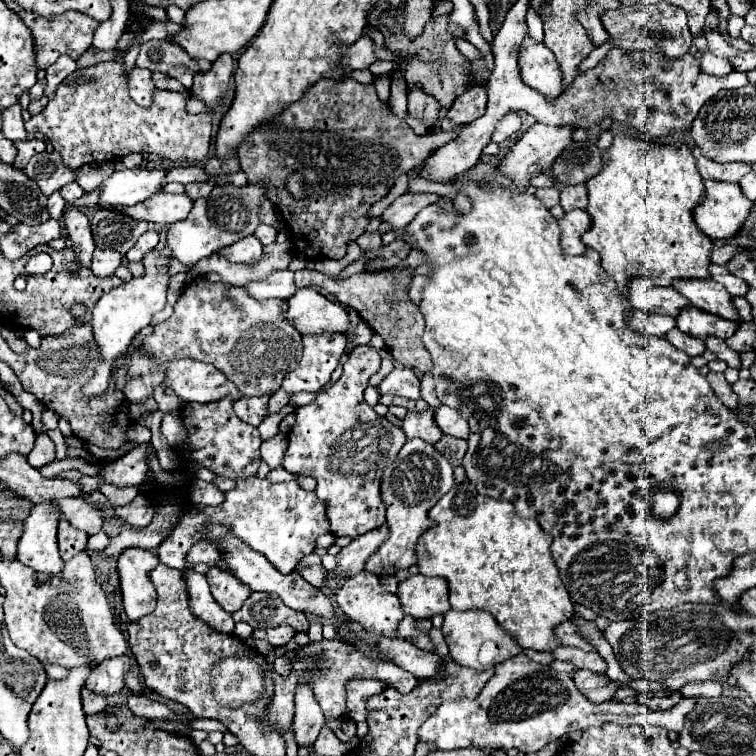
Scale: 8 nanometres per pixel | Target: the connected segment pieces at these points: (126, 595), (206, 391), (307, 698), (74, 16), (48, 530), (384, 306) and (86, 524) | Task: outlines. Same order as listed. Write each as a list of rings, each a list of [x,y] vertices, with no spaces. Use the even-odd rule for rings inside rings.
[[[127,548],[119,554],[117,572],[123,596],[125,614],[129,620],[139,620],[151,614],[155,608],[155,586],[151,582],[151,572],[159,564],[155,552],[143,548]]]
[[[193,360],[169,362],[165,386],[185,402],[215,402],[223,396],[241,400],[243,394],[213,364]]]
[[[299,682],[295,692],[295,720],[293,720],[297,744],[311,746],[317,740],[323,724],[325,724],[325,716],[311,692],[311,684]]]
[[[17,8],[15,12],[27,24],[27,28],[33,32],[35,52],[37,52],[37,68],[43,68],[43,70],[47,70],[51,64],[55,64],[55,60],[63,54],[71,56],[73,60],[79,60],[79,56],[83,56],[87,52],[87,48],[91,46],[93,32],[99,26],[97,20],[91,20],[89,16],[83,16],[75,10],[67,10],[65,14],[59,14],[59,16],[39,16],[39,14],[21,10],[21,8]]]
[[[53,502],[35,504],[31,516],[25,518],[25,532],[19,540],[17,560],[37,572],[37,580],[47,582],[51,576],[61,576],[63,560],[57,550],[59,510]]]
[[[397,268],[397,270],[387,270],[387,272],[377,272],[377,274],[355,274],[347,280],[339,280],[337,276],[325,276],[315,270],[299,270],[295,272],[295,284],[297,288],[309,288],[309,286],[321,286],[329,294],[337,296],[337,300],[343,306],[355,308],[361,318],[377,332],[383,336],[393,360],[399,364],[413,368],[421,374],[433,368],[431,356],[425,350],[421,342],[421,334],[425,328],[425,320],[417,312],[417,306],[409,302],[409,286],[413,280],[413,268]]]
[[[63,498],[57,502],[63,518],[73,524],[73,528],[79,528],[87,532],[89,536],[97,534],[103,528],[105,518],[97,508],[87,504],[83,498]]]

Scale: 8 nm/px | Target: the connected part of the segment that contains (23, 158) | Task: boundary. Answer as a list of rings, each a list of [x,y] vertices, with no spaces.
[[[23,140],[23,142],[15,142],[15,148],[17,148],[17,158],[13,160],[13,168],[23,170],[27,162],[31,160],[31,156],[45,150],[45,142],[43,140]]]

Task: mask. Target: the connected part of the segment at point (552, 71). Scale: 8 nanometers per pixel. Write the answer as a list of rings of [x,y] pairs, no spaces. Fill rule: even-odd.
[[[525,36],[519,50],[519,66],[523,82],[547,96],[547,100],[555,100],[563,94],[563,74],[559,72],[553,52],[545,44],[537,44],[531,36]]]

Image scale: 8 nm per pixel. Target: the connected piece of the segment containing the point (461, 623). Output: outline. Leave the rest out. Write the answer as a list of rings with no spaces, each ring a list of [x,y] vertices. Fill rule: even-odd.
[[[449,610],[445,614],[443,634],[445,634],[445,642],[449,646],[449,658],[465,668],[473,668],[479,672],[495,668],[499,662],[509,660],[523,652],[519,648],[517,640],[507,630],[499,628],[497,620],[483,610],[469,610],[469,612]]]

